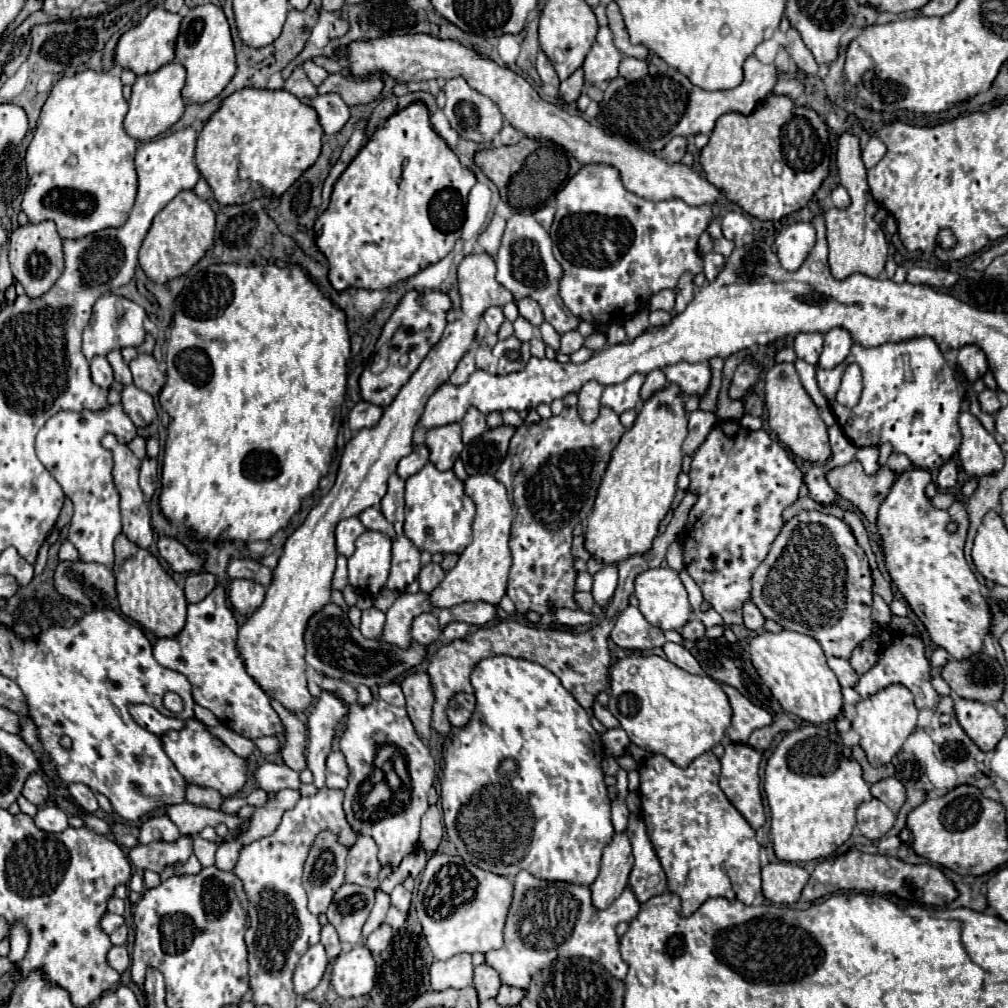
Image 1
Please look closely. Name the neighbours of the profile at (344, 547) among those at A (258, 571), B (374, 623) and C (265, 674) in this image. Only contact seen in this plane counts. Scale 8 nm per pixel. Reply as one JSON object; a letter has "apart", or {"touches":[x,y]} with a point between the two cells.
{"A":"apart","B":"apart","C":{"touches":[335,529]}}

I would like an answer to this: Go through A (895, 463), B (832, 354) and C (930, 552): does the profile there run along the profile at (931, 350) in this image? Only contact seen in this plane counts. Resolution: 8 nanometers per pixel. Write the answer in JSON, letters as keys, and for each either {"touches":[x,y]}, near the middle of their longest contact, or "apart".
{"A":{"touches":[904,455]},"B":{"touches":[839,363]},"C":{"touches":[923,468]}}

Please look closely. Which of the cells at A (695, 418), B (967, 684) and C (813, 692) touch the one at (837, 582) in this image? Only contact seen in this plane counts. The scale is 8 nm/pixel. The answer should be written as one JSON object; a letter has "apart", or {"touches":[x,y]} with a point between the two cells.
{"A":"apart","B":"apart","C":{"touches":[810,637]}}

